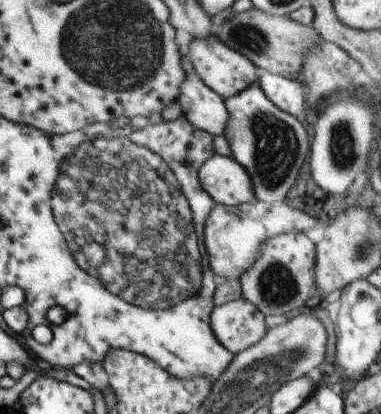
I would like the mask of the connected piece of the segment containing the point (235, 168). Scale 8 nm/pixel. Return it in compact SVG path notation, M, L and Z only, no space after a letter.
M215 153L199 169L199 180L216 204L236 207L256 201L249 173L233 157Z

